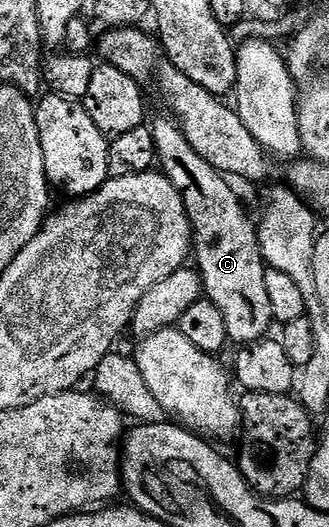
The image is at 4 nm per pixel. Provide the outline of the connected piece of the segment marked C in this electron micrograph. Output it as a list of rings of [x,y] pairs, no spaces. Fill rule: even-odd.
[[[163,117],[151,123],[158,166],[170,184],[184,195],[184,207],[192,225],[194,266],[204,284],[204,294],[226,319],[229,343],[237,342],[235,345],[240,348],[250,346],[269,337],[268,329],[274,326],[257,223],[248,219],[239,196],[232,191],[233,183],[190,148],[190,140],[186,140],[171,117]]]

